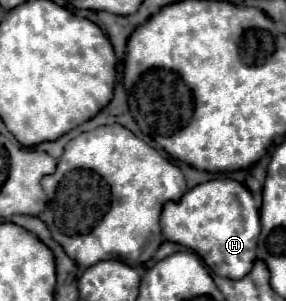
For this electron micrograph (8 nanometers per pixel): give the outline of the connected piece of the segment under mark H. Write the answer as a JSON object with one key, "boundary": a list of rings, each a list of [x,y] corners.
{"boundary":[[[214,179],[196,185],[180,201],[168,201],[162,209],[162,235],[196,251],[220,277],[242,279],[254,265],[260,235],[260,212],[253,194],[234,179]]]}

